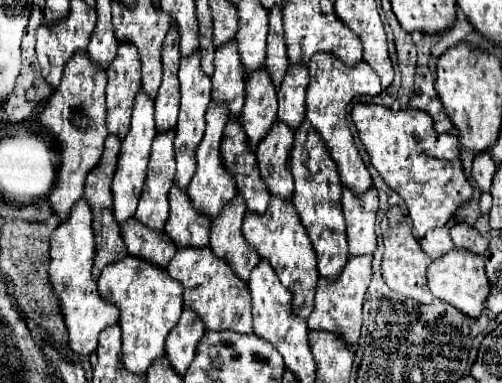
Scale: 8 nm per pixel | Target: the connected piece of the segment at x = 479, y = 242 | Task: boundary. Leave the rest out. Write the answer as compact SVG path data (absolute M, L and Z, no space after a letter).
M457 223L451 227L451 237L453 237L453 243L455 247L461 247L461 249L467 249L467 251L473 251L477 255L481 255L485 251L485 237L471 225L467 223Z

